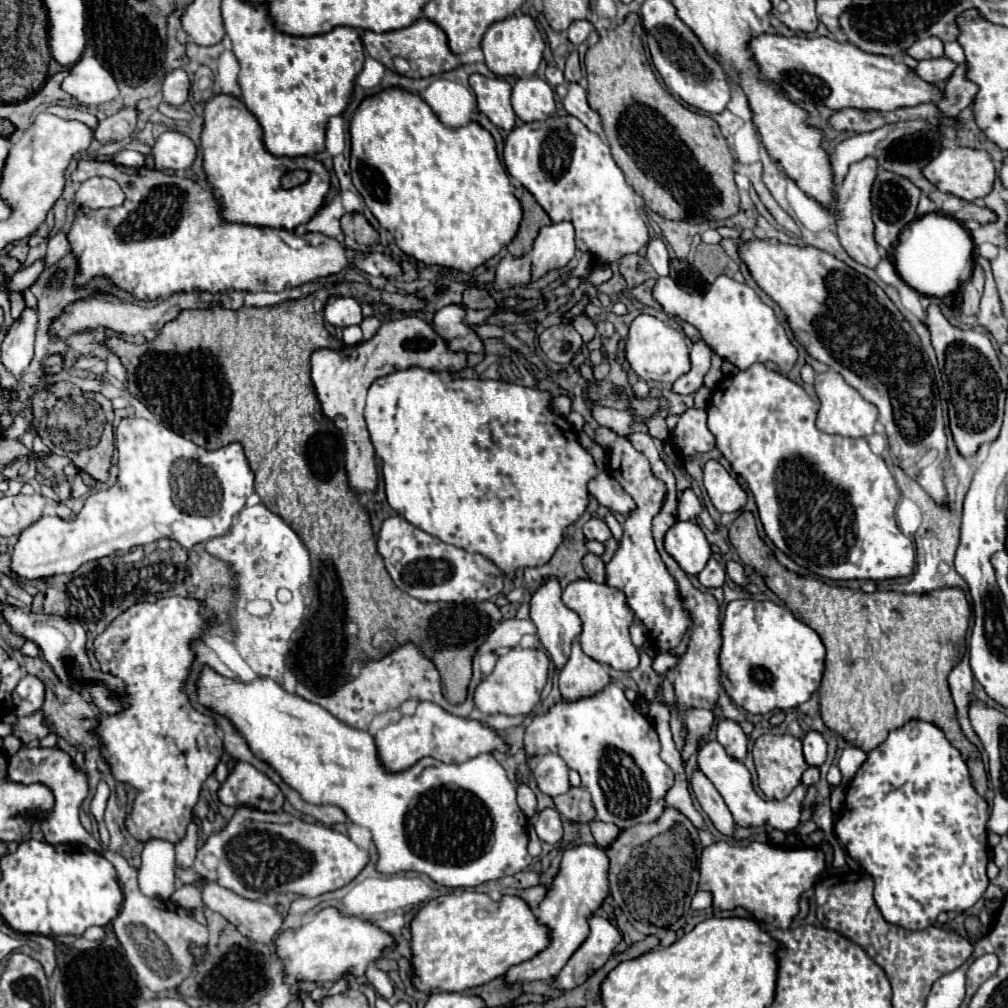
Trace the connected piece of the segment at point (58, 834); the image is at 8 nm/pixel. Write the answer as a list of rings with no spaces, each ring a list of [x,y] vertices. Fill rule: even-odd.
[[[22,747],[14,757],[10,757],[12,763],[8,761],[8,775],[12,781],[20,781],[20,783],[46,783],[56,797],[56,807],[50,815],[42,815],[40,825],[44,831],[44,837],[50,845],[60,845],[60,843],[82,843],[86,847],[90,847],[92,851],[100,851],[100,843],[82,827],[80,819],[78,819],[78,811],[82,801],[88,797],[88,775],[76,767],[76,763],[72,761],[72,757],[62,751],[60,747],[52,747],[52,749],[28,749]]]

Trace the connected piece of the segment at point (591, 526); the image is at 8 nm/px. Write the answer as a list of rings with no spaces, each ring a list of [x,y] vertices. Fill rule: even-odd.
[[[592,517],[592,519],[584,525],[584,537],[586,537],[588,541],[590,541],[590,539],[596,539],[596,541],[606,543],[606,541],[612,537],[612,533],[610,533],[608,525],[606,525],[602,519]]]

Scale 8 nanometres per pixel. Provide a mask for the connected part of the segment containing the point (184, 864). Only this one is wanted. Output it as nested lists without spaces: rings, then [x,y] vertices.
[[[190,825],[186,837],[176,843],[176,865],[178,869],[190,869],[196,857],[196,825]]]

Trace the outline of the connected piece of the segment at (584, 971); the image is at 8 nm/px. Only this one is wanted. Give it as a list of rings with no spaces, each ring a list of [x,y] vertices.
[[[590,917],[590,935],[568,959],[564,969],[558,973],[554,987],[574,989],[596,973],[614,953],[620,943],[618,929],[604,917]]]

